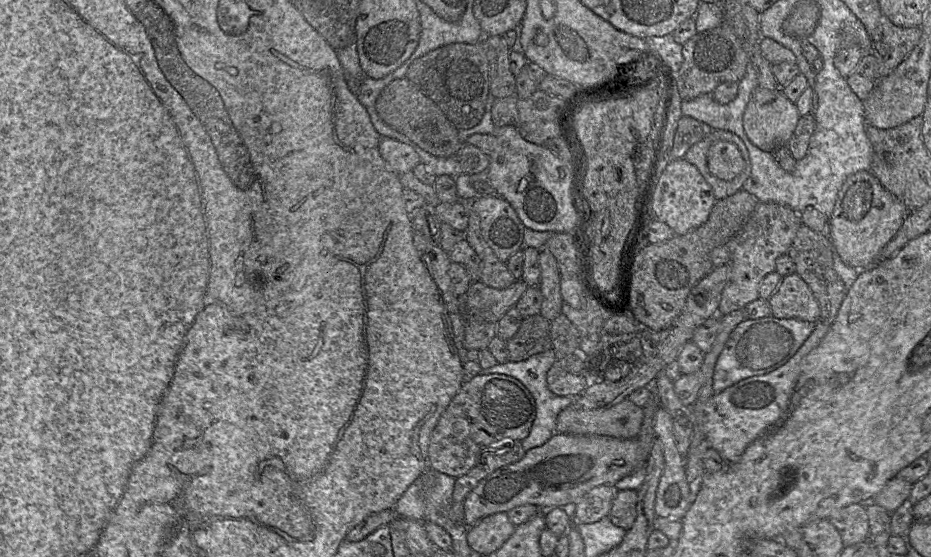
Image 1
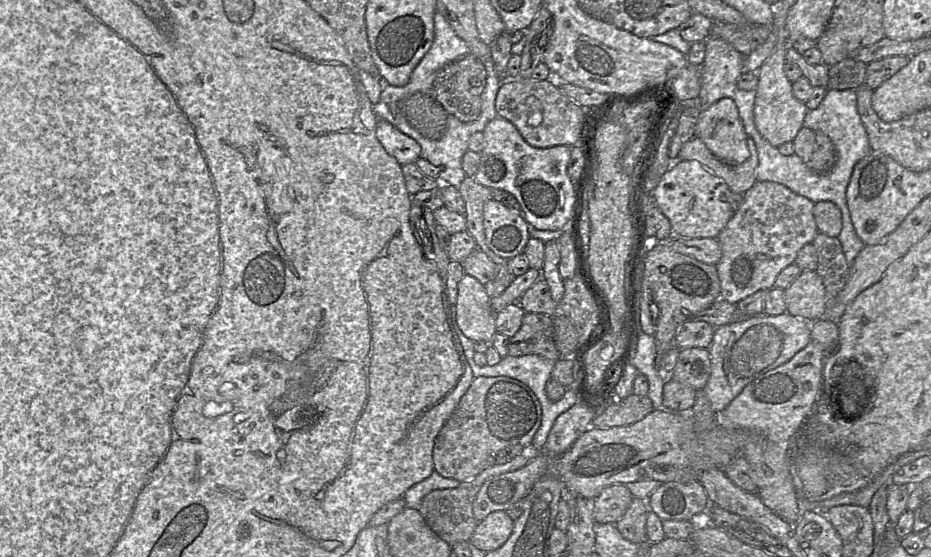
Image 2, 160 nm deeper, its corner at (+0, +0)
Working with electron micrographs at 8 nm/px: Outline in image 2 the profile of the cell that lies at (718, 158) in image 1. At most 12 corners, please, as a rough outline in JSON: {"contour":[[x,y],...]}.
{"contour":[[735,102],[698,115],[696,136],[728,165],[749,156]]}

